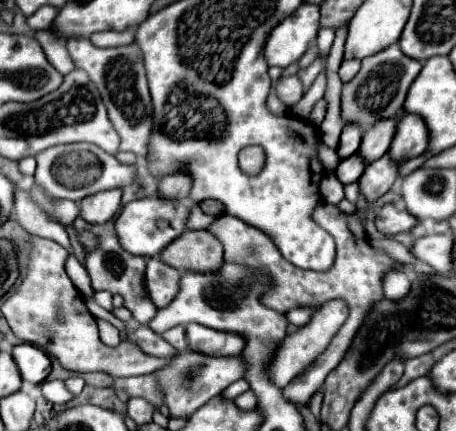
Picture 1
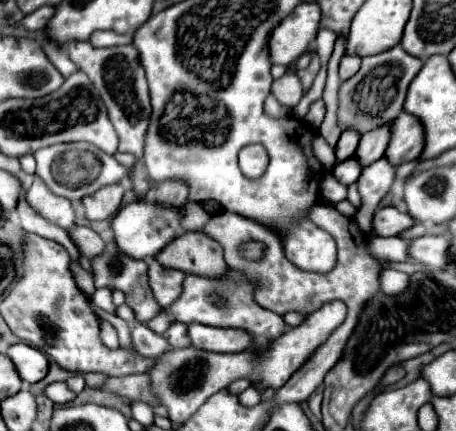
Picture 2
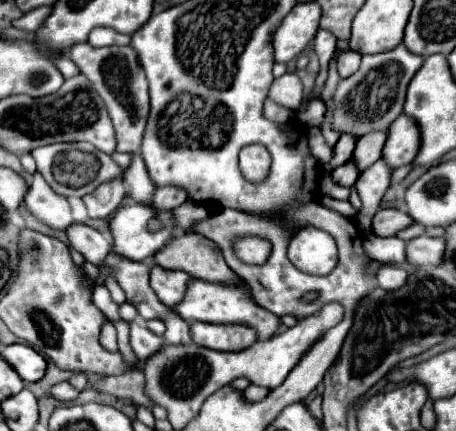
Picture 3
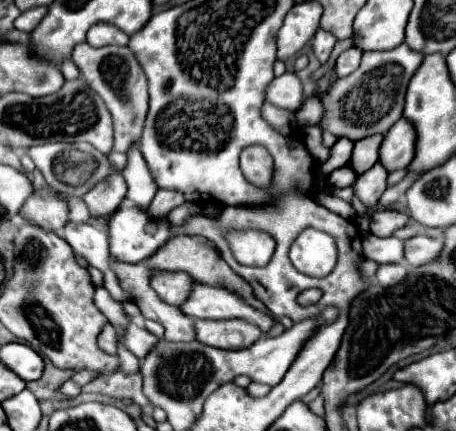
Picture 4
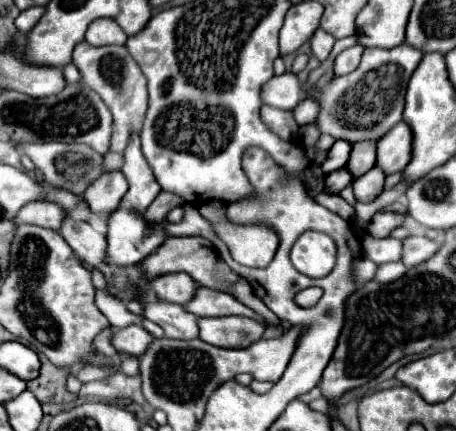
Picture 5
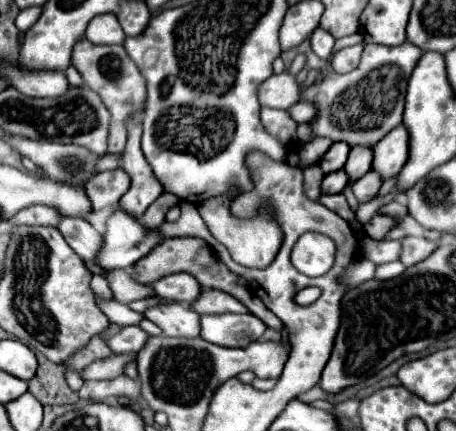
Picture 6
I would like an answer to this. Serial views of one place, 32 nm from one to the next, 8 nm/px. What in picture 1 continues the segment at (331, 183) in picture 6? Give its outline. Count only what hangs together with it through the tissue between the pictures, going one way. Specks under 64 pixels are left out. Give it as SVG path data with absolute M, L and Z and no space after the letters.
M354 154L354 156L350 156L350 158L346 158L346 160L342 160L338 164L336 178L342 184L352 184L362 176L362 172L364 172L364 162L362 162L362 158L358 154Z

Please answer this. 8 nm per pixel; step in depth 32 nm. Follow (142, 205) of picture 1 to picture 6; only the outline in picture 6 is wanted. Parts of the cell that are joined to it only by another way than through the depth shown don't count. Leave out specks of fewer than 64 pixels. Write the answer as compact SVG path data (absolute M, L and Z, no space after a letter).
M118 210L106 222L104 240L94 264L100 270L128 268L146 256L158 242L158 232L144 232L138 220L132 220L132 216L124 216L124 212Z

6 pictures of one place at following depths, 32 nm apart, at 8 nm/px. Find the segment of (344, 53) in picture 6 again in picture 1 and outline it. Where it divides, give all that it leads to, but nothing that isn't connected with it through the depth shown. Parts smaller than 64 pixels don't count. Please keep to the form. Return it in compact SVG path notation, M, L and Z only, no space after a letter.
M356 58L344 60L342 66L340 66L340 78L342 78L342 82L348 82L352 76L356 76L358 70L360 70L360 60L356 60Z

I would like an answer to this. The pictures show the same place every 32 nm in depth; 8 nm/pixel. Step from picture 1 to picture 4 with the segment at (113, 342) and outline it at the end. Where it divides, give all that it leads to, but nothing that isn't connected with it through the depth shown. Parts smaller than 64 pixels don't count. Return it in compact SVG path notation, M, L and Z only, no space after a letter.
M106 324L98 336L98 346L100 350L108 352L108 350L116 350L116 330L112 324Z

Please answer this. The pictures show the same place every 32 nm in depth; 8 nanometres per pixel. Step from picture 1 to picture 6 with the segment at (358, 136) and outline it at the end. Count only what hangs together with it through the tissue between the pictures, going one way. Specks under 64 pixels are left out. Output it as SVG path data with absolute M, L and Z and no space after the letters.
M332 144L330 150L322 156L322 160L318 164L320 170L324 174L330 174L330 172L340 170L344 166L346 158L348 158L348 152L350 152L350 148L346 148L346 144Z

